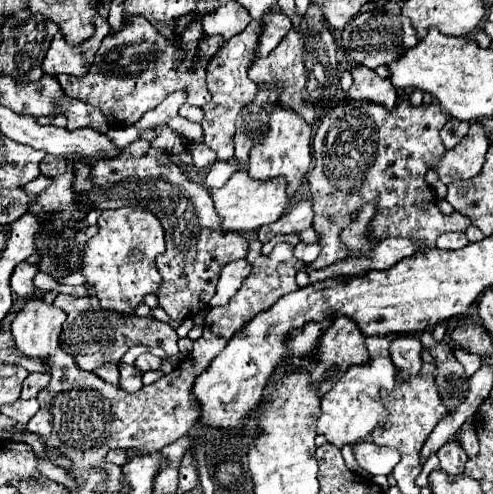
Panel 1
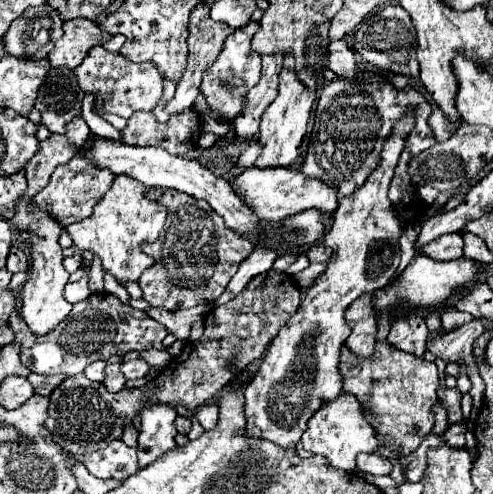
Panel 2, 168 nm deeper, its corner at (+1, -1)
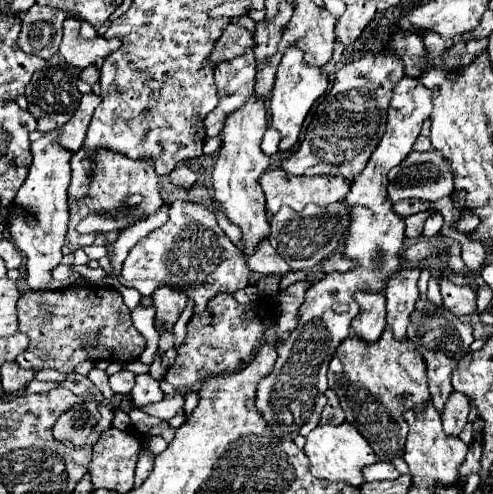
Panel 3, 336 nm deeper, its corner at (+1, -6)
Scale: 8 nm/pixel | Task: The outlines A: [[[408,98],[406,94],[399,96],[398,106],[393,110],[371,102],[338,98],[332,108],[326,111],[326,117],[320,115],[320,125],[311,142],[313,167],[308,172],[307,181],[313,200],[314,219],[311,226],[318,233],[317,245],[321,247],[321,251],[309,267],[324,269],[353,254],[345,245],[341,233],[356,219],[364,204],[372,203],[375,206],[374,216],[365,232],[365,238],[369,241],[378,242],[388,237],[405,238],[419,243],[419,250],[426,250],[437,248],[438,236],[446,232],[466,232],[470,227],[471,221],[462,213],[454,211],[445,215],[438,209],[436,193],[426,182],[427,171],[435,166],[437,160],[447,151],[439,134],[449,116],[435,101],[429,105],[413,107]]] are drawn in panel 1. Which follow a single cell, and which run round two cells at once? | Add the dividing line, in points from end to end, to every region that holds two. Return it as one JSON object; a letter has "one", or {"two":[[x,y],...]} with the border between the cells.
{"A":"one"}

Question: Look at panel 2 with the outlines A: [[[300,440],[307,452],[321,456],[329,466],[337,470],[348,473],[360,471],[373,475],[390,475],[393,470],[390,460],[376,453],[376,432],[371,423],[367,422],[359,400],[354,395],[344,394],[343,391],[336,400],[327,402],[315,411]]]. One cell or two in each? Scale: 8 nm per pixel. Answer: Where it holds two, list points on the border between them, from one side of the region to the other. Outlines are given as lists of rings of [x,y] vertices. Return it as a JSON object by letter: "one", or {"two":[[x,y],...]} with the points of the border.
{"A":{"two":[[375,453],[360,452],[355,457],[358,470]]}}

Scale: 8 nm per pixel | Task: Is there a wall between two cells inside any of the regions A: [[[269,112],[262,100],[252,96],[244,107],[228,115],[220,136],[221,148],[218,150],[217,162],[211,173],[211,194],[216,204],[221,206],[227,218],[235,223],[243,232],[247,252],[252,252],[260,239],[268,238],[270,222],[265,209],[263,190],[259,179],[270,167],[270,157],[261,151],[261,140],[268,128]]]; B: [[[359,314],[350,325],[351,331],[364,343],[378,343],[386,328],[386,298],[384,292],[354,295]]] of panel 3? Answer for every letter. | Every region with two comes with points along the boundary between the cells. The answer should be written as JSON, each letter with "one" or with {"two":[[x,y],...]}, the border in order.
{"A":"one","B":"one"}

